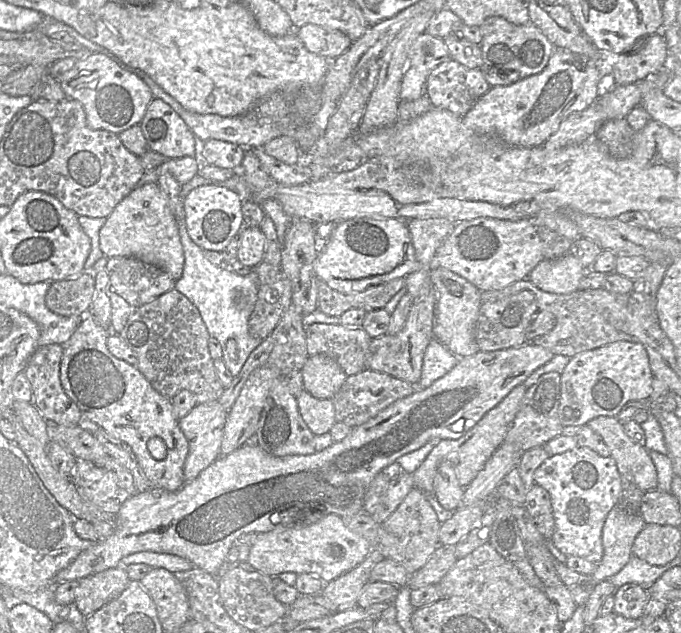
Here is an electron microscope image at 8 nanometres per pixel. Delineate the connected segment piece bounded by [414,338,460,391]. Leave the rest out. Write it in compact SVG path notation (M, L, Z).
M433 338L425 350L421 377L414 386L414 391L426 389L436 380L449 373L459 362L459 359L442 343Z

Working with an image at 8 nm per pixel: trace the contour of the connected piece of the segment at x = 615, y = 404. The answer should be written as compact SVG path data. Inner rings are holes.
M621 340L578 353L570 358L569 363L561 373L559 419L565 427L581 427L599 416L616 417L629 401L649 401L653 377L648 353L641 343ZM565 407L579 411L579 416L576 419L567 417L564 411Z

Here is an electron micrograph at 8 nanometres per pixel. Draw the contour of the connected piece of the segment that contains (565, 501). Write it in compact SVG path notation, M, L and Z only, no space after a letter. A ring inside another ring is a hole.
M577 447L547 458L534 472L534 484L543 487L550 495L555 530L551 537L554 546L566 556L576 556L599 563L603 556L602 529L610 510L621 502L622 479L615 460L602 457L588 447Z

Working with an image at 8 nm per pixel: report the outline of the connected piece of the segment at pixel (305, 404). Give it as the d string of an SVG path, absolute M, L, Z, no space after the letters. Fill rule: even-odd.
M306 390L296 397L299 412L314 435L328 433L336 423L332 399L317 399Z

